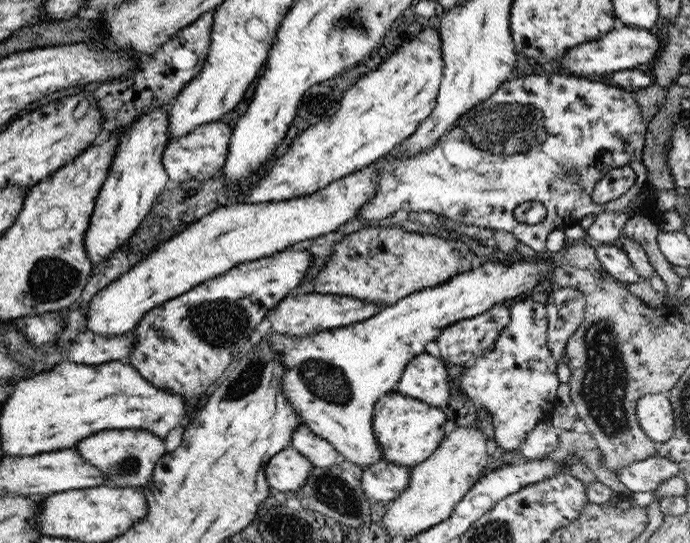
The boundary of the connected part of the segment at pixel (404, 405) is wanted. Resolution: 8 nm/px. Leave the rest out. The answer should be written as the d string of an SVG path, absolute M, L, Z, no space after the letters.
M396 390L384 393L374 406L373 428L385 461L414 467L432 455L444 441L447 416L421 400L400 394Z

